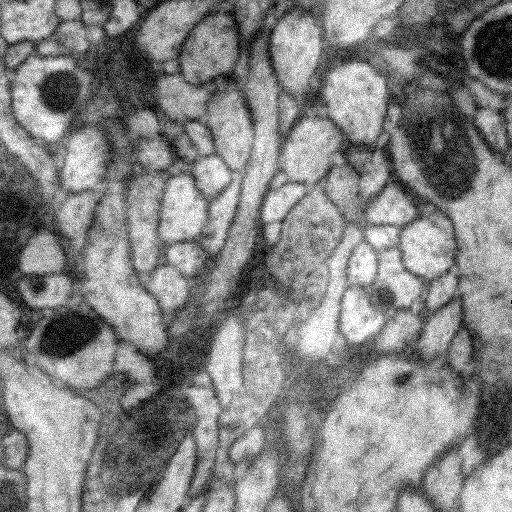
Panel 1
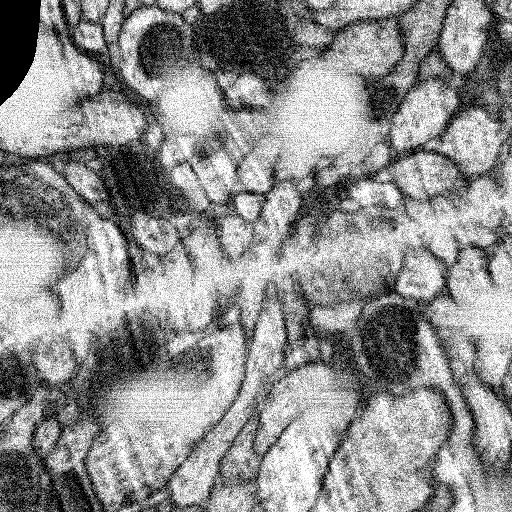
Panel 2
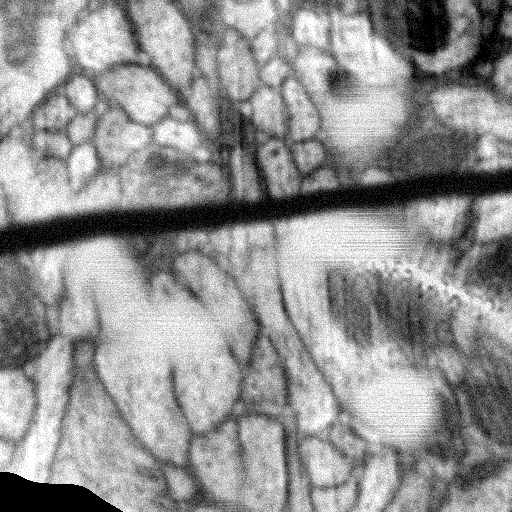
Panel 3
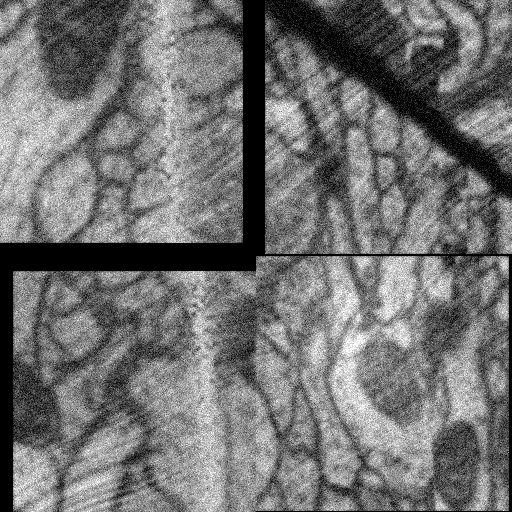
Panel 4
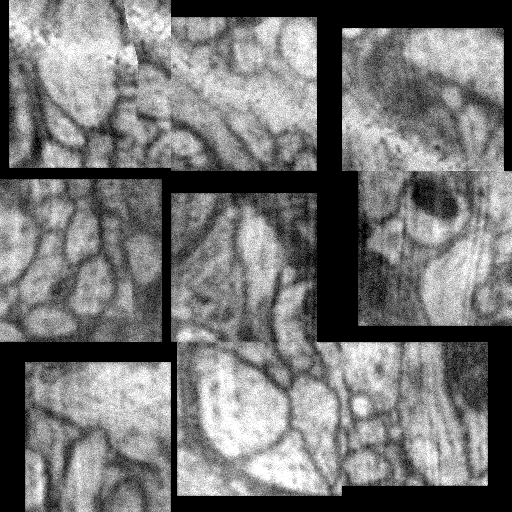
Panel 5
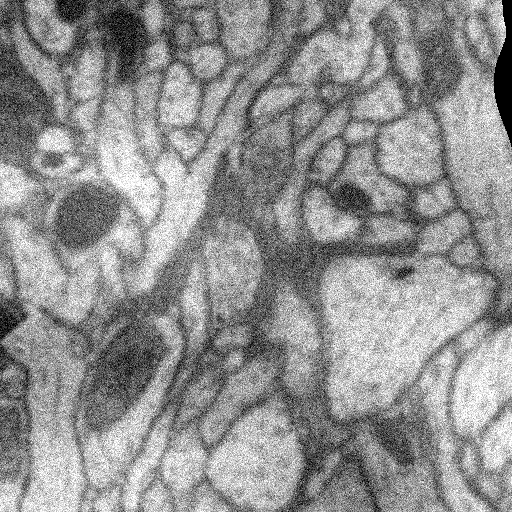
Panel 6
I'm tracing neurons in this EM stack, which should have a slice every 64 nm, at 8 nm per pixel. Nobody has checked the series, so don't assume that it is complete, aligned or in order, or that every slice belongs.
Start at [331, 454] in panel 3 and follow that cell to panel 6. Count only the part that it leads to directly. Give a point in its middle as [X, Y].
[156, 506]

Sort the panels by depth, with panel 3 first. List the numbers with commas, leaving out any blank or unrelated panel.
3, 2, 4, 5, 1, 6

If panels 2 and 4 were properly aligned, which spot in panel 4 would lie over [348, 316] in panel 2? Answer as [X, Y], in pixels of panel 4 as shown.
[248, 289]

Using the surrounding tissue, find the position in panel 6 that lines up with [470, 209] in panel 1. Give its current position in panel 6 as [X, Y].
[459, 113]

